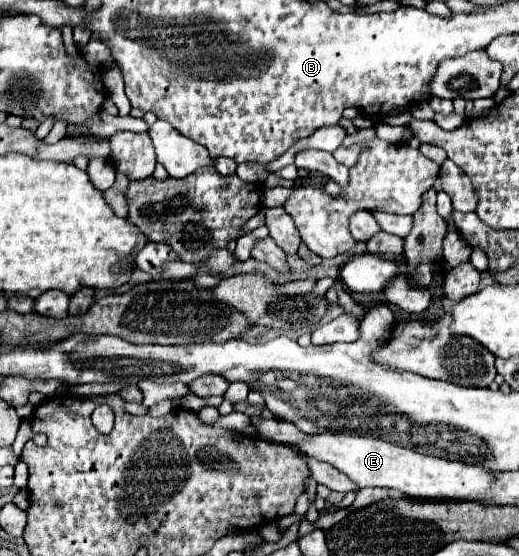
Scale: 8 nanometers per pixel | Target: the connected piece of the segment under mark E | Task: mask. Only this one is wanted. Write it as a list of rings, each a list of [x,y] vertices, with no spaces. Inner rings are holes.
[[[317,433],[309,435],[297,449],[313,459],[325,461],[351,477],[359,487],[387,487],[397,489],[413,499],[453,499],[467,501],[469,497],[483,495],[495,481],[495,473],[483,465],[465,465],[461,461],[445,461],[433,455],[423,455],[413,449],[391,445],[383,439],[355,437],[347,433]]]

